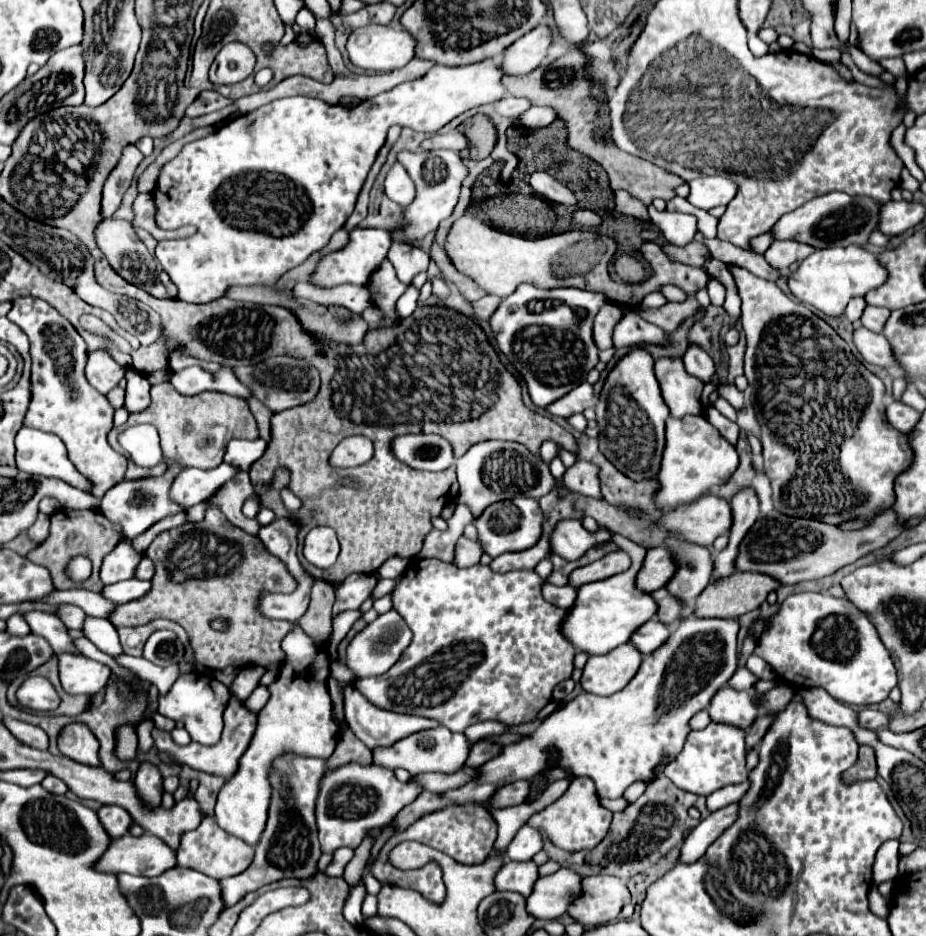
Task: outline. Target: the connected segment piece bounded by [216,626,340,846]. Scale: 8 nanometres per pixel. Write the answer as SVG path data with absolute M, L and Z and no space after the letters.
M294 626L294 630L286 634L282 640L282 650L286 660L280 666L278 678L268 686L270 698L258 712L258 728L250 748L242 756L236 776L222 786L216 802L216 820L220 828L244 840L248 846L258 844L266 826L272 790L268 772L272 760L286 752L330 758L340 734L340 726L332 720L332 698L326 686L330 676L328 650L324 650L322 644L316 644L300 626Z

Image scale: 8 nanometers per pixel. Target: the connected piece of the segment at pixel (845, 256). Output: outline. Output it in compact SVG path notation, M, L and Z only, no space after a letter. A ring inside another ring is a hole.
M846 246L816 250L798 266L796 272L790 274L788 286L800 302L812 304L816 310L828 316L844 316L850 298L864 296L866 292L882 286L886 278L886 268L878 262L876 254L870 254L862 246Z

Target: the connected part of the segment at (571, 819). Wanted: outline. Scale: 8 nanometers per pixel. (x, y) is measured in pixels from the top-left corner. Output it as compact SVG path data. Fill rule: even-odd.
M576 778L570 782L568 790L554 804L534 814L528 820L528 824L538 830L544 830L544 834L548 834L548 838L558 848L584 850L584 848L594 848L606 836L610 820L612 820L612 812L608 812L598 804L594 782L590 778Z

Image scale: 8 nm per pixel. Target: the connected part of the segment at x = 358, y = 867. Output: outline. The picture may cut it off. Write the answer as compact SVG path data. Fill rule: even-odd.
M376 836L364 838L362 844L356 848L354 858L348 862L348 866L346 866L346 870L344 870L344 880L346 880L350 886L356 886L356 884L360 882L362 872L364 872L364 868L366 868L366 862L368 862L368 858L370 858L370 850L372 850L374 842L376 842Z

